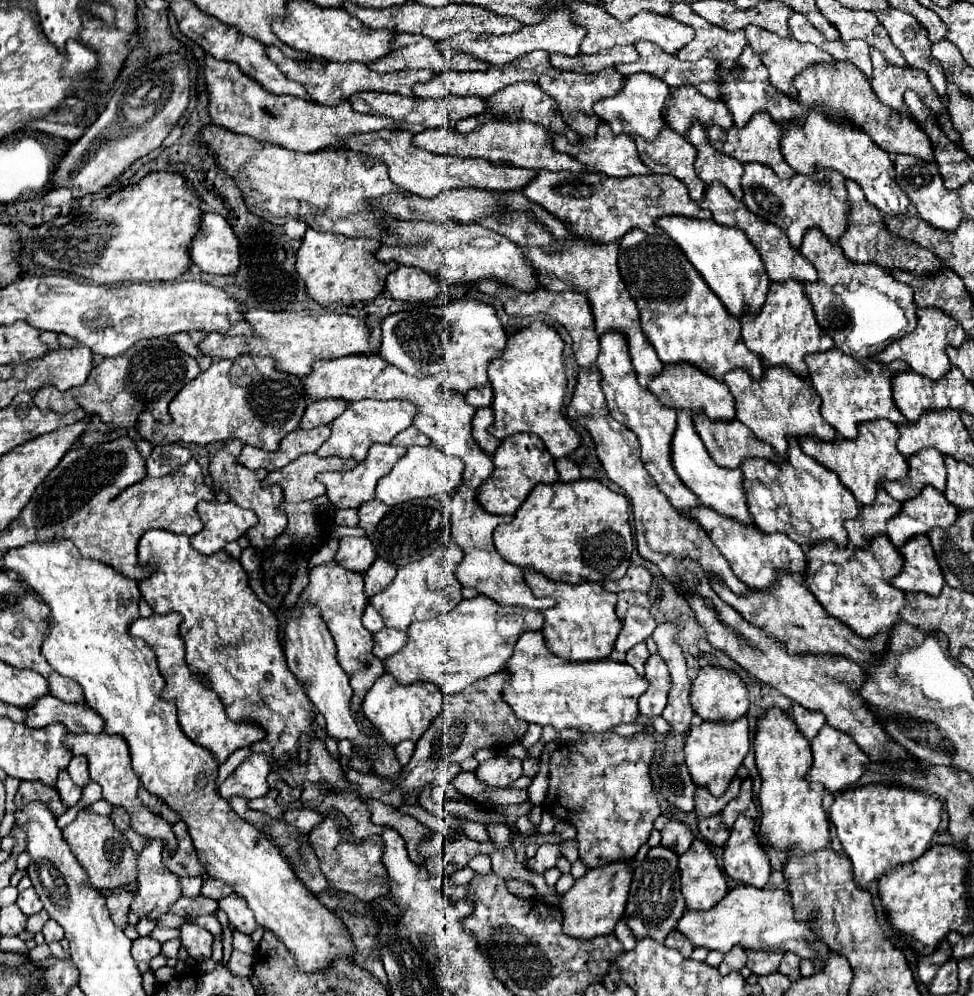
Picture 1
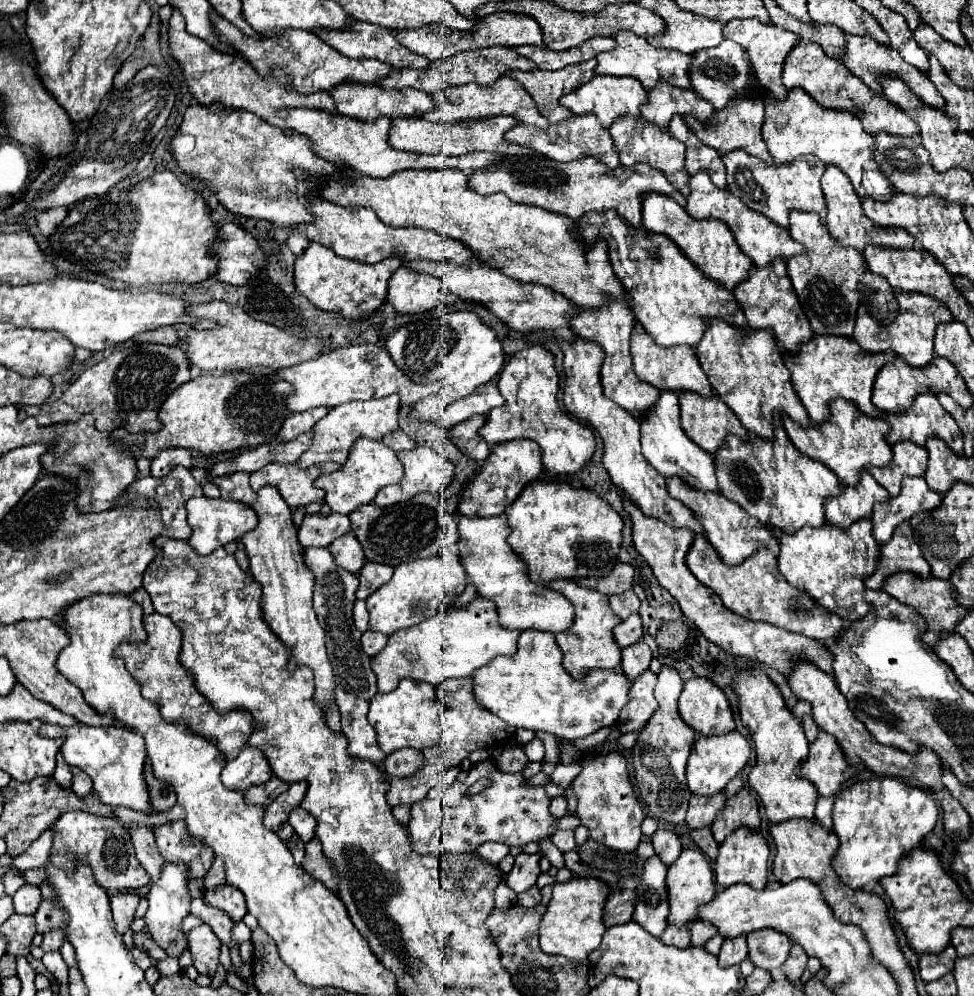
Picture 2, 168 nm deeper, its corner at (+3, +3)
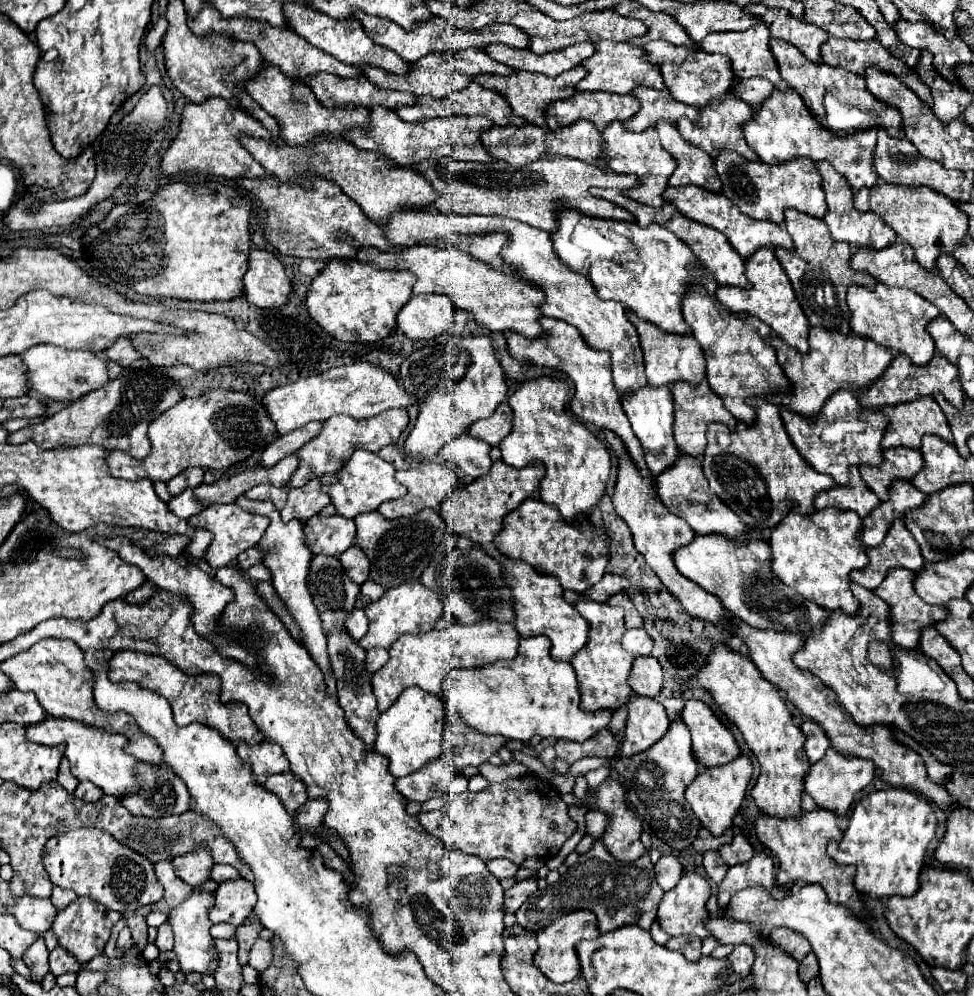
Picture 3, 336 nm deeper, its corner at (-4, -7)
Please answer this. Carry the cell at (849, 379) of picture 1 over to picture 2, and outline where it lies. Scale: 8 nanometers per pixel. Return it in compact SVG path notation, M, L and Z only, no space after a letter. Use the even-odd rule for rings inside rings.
M814 335L808 343L804 343L796 353L784 353L784 365L792 375L792 385L796 395L800 397L808 417L812 423L820 423L828 419L828 401L836 397L844 397L854 401L868 415L882 415L872 409L872 385L876 373L896 357L892 351L868 353L854 339L838 337L838 335Z

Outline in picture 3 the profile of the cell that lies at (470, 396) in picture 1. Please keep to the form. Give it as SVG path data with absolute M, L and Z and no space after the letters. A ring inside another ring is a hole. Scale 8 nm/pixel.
M501 403L495 409L495 415L475 421L471 427L467 427L465 433L471 437L477 437L489 445L499 445L501 439L505 435L509 435L511 421L513 421L513 411L511 411L509 403Z

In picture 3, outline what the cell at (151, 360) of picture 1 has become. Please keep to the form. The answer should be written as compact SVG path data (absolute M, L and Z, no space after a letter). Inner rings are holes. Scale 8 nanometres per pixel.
M159 367L127 369L123 377L109 381L103 389L95 389L81 399L73 401L53 417L39 425L19 429L9 435L9 443L23 443L33 439L43 449L53 449L57 445L77 447L85 443L101 445L107 451L119 449L131 453L135 459L143 459L151 453L151 441L147 437L149 425L167 409L183 399L183 389Z

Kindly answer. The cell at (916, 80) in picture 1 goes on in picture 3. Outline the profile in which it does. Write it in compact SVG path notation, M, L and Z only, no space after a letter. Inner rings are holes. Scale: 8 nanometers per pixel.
M829 37L829 41L823 45L823 63L829 63L831 67L843 67L863 75L867 67L875 65L873 61L891 61L891 53L877 39L851 41Z

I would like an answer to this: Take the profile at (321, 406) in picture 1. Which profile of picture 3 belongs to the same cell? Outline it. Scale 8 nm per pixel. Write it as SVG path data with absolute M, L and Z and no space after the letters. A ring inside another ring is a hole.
M311 421L287 435L281 435L279 439L275 439L271 443L271 447L265 449L263 457L261 457L261 465L263 467L273 467L275 463L279 463L283 457L291 455L291 453L297 453L307 441L315 439L315 433L319 433L323 427L321 421Z

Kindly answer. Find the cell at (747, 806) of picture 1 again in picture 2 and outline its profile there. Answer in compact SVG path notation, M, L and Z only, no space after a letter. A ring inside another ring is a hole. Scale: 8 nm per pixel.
M742 789L738 795L726 801L724 813L712 825L712 835L718 843L722 843L732 833L732 829L748 827L756 831L758 825L760 825L760 815L758 815L756 795L750 789Z

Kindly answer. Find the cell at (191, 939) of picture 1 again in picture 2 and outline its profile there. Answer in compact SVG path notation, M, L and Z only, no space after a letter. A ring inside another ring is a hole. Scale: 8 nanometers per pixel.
M208 925L194 927L188 933L190 941L190 953L194 957L194 967L200 975L214 977L218 969L218 957L220 957L220 947L222 941L216 937L216 933Z

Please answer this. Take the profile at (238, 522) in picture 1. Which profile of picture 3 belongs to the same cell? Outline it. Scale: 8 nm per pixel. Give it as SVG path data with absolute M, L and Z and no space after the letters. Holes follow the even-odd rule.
M231 503L231 505L209 505L205 507L199 515L193 515L189 519L191 527L203 527L207 531L213 533L213 541L209 545L209 549L205 551L205 561L209 563L209 567L219 569L231 561L235 561L235 557L243 551L247 551L249 547L255 547L259 543L259 539L265 533L265 527L269 525L267 517L261 515L253 515L249 511L243 511L239 505Z

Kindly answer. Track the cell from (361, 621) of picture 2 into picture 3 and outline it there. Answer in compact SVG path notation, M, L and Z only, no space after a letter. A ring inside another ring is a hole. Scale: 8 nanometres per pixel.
M355 609L351 613L351 617L347 617L347 631L353 639L361 641L365 637L365 631L367 631L367 615L363 609Z

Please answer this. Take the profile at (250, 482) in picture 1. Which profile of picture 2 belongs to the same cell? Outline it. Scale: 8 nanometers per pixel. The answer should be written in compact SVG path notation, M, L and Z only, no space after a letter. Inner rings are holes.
M232 473L214 479L220 489L222 499L234 499L248 507L252 507L260 519L258 527L252 529L242 537L246 547L252 575L262 585L262 611L264 619L270 629L286 643L292 651L290 665L306 665L314 671L316 679L316 703L326 707L334 701L334 673L324 649L324 629L320 627L316 613L312 609L312 589L314 589L314 575L310 567L304 563L304 547L298 541L298 529L292 523L292 509L282 501L280 493L275 487L264 486L257 492L248 485L248 473Z

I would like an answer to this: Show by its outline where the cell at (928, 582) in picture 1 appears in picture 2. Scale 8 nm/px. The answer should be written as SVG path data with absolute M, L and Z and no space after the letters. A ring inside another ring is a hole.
M908 521L900 523L894 529L892 539L888 543L880 545L878 567L868 577L868 581L864 581L864 585L868 589L882 589L884 579L890 573L898 573L904 569L908 569L920 577L928 577L928 573L930 573L930 565L922 557L922 551L914 541L914 533L912 533L912 527Z

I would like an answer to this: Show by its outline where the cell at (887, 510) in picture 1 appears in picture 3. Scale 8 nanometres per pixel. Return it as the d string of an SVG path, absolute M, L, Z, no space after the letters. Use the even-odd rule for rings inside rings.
M851 467L851 481L845 487L833 487L831 491L823 491L815 499L815 509L841 509L855 511L859 517L867 517L881 501L875 499L875 493L863 483L857 467Z

